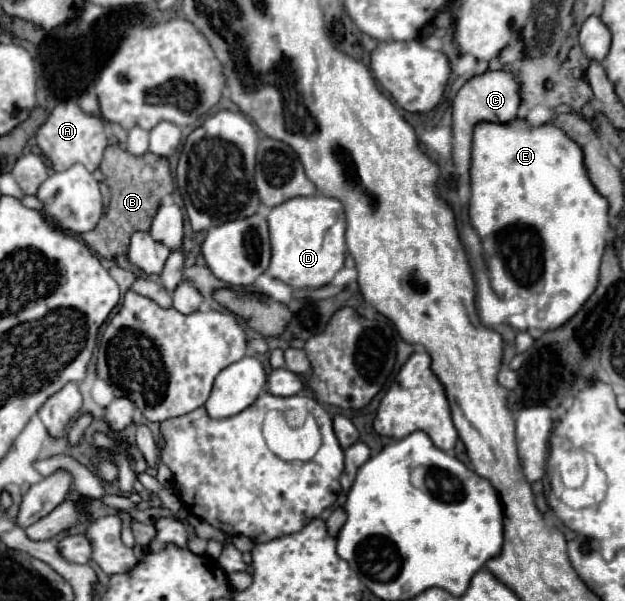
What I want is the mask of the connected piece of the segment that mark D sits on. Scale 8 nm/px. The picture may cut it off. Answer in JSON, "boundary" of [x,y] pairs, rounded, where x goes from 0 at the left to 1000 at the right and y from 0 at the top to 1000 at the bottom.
{"boundary":[[[470,328],[429,354],[435,434],[429,458],[464,478],[515,478],[550,444],[554,361],[547,338],[531,328]]]}

